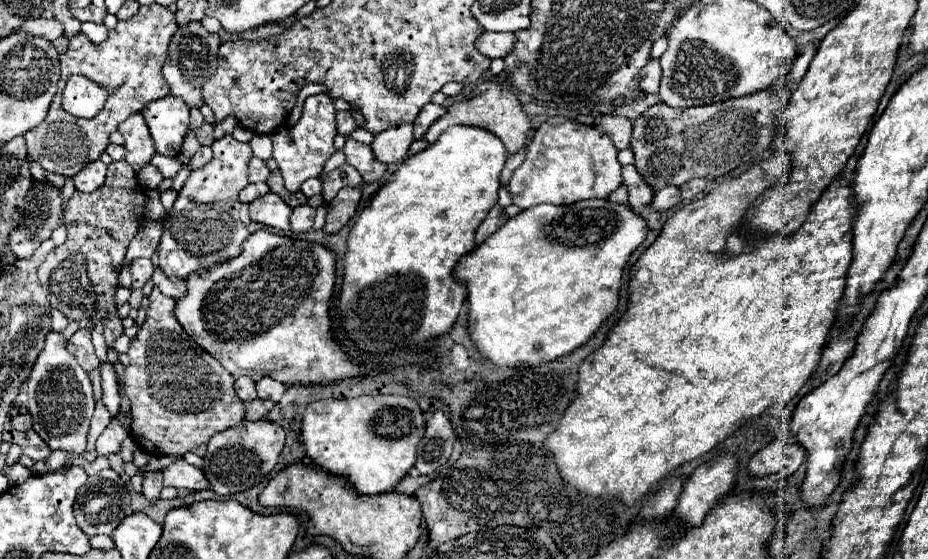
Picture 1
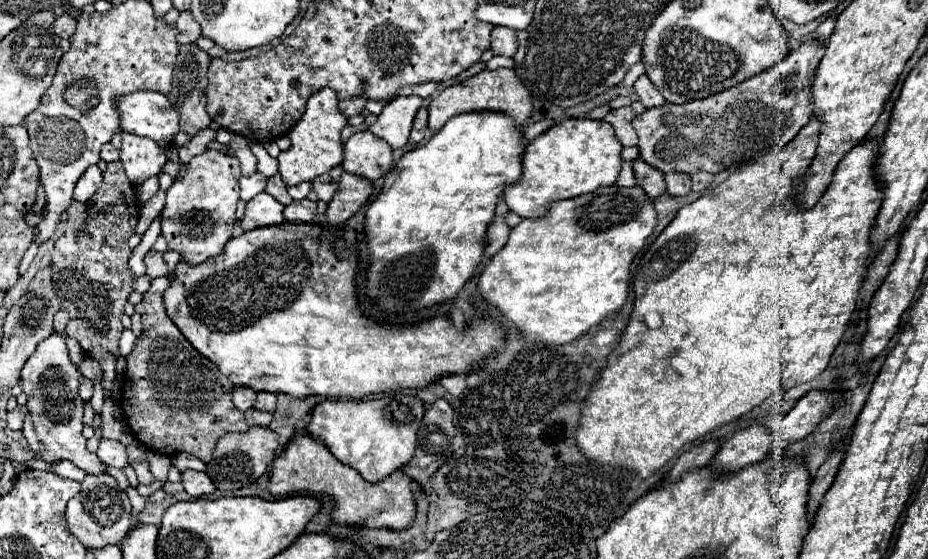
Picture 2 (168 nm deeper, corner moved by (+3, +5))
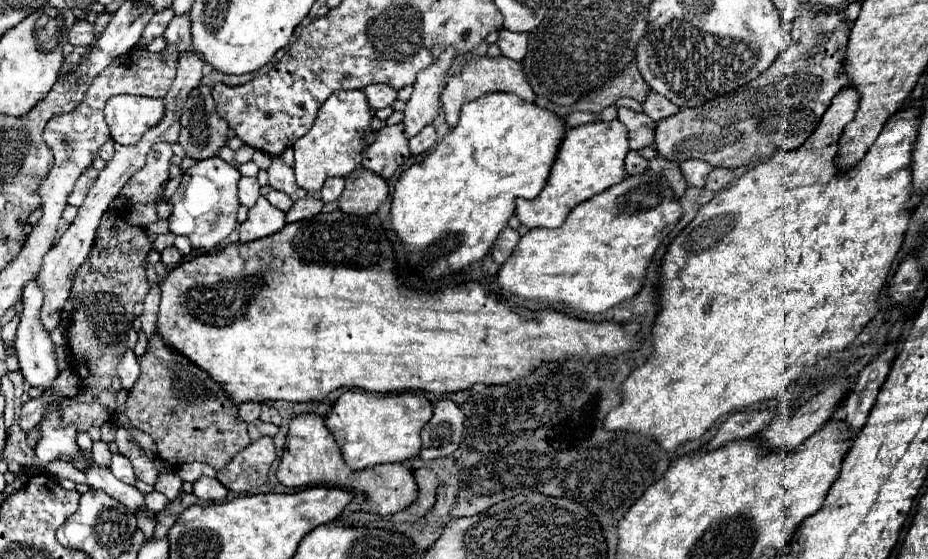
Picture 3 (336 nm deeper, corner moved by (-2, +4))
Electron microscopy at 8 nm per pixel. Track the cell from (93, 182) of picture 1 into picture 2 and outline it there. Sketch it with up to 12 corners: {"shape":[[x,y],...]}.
{"shape":[[98,165],[86,169],[74,187],[74,199],[86,203],[102,183]]}

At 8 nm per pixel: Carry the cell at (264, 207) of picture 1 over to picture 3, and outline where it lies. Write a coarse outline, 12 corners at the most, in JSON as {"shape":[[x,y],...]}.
{"shape":[[259,196],[239,226],[239,242],[275,234],[285,214]]}

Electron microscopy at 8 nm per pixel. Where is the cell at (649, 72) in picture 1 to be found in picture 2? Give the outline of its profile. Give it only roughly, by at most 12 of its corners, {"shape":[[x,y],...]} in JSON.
{"shape":[[646,75],[634,83],[644,107],[664,105],[662,93]]}

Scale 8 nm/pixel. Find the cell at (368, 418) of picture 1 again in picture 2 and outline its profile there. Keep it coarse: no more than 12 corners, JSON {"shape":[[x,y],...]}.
{"shape":[[322,401],[306,431],[368,483],[412,459],[424,403]]}

